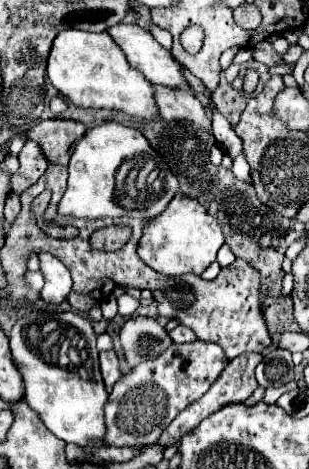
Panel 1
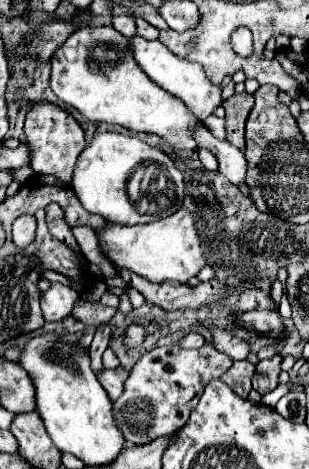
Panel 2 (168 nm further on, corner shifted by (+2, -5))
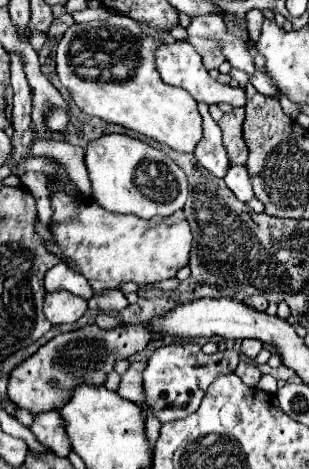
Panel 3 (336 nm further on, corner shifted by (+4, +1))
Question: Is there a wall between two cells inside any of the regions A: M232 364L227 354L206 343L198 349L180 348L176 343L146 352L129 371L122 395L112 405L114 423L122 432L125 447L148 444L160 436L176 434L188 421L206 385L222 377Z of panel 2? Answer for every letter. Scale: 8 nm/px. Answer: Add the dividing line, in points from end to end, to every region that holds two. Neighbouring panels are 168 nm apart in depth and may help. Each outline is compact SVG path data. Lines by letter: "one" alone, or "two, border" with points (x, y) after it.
A: one

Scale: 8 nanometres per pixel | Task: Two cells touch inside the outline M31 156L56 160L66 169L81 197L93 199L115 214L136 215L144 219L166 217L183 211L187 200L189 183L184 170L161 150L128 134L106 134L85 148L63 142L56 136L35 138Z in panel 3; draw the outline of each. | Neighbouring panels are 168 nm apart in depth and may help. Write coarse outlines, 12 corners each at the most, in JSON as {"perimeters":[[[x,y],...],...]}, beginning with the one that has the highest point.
{"perimeters":[[[124,133],[85,147],[93,200],[151,219],[184,209],[184,170]],[[58,137],[35,138],[32,157],[66,169],[81,197],[93,199],[85,148]]]}

